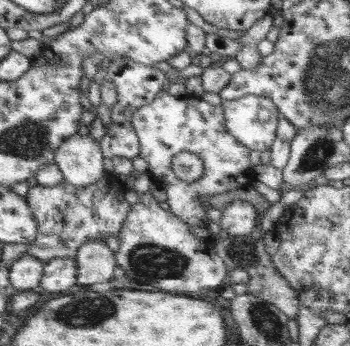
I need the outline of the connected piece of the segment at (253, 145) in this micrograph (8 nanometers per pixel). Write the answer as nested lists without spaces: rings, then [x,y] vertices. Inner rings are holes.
[[[243,95],[238,99],[222,100],[225,126],[241,145],[248,150],[263,152],[270,150],[277,134],[280,113],[274,102],[265,95]]]

